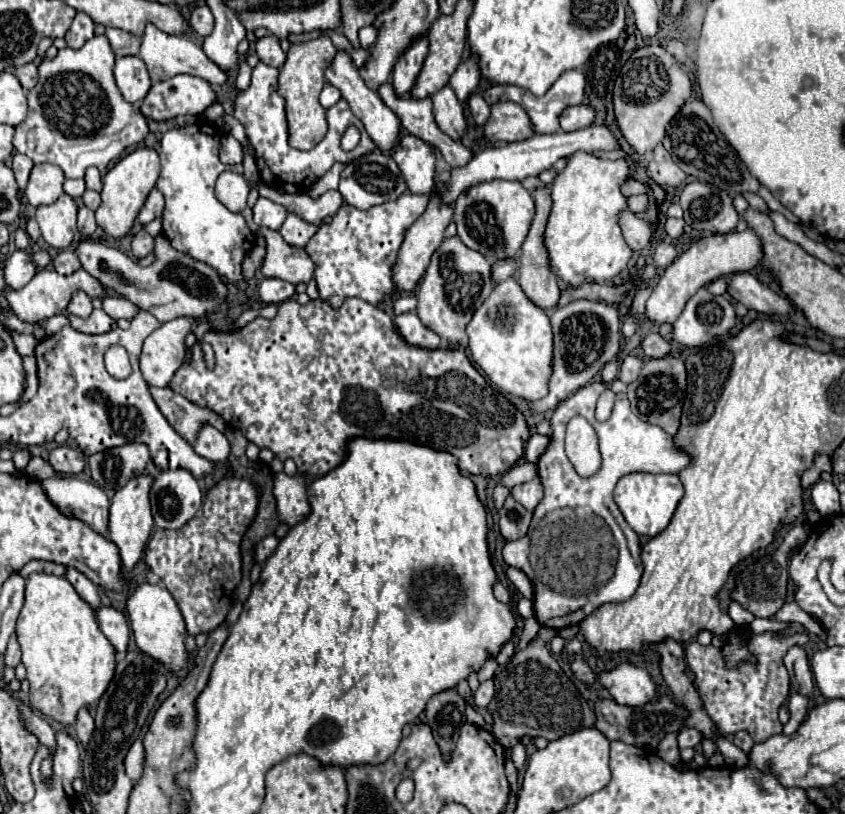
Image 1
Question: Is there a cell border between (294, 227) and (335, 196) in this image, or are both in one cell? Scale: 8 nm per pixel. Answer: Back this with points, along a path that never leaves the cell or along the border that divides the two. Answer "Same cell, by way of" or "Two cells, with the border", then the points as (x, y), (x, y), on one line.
Two cells, with the border (290, 214), (294, 213), (303, 221), (314, 224), (322, 223), (327, 217), (333, 218)

